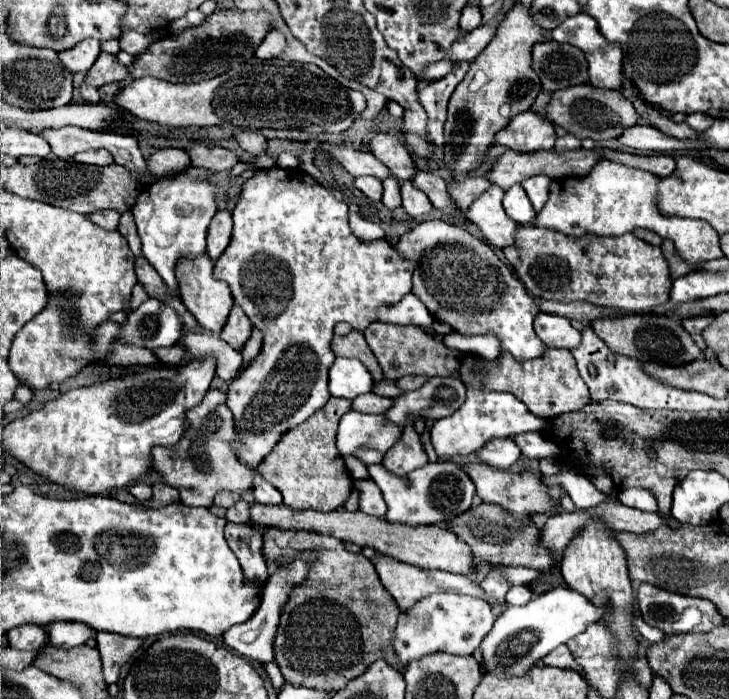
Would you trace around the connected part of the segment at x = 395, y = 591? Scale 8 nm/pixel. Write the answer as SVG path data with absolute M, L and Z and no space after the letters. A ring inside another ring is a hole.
M378 556L374 560L376 572L380 576L380 582L384 584L384 588L392 594L392 598L398 602L400 610L408 610L412 604L416 604L420 598L430 596L434 592L452 592L452 594L468 594L474 598L484 598L486 600L486 592L482 590L482 586L478 582L474 582L470 576L460 576L460 574L450 574L450 572L440 572L440 570L420 570L416 566L398 562L394 558L386 558L386 556Z

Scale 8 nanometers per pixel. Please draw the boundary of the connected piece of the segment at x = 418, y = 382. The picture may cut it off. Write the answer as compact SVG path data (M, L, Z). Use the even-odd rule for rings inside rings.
M404 376L404 378L396 380L396 386L406 392L406 390L418 390L424 382L426 382L426 378L422 378L422 376Z

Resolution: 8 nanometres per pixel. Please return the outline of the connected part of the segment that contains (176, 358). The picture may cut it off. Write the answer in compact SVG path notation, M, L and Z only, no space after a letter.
M180 344L168 346L168 348L160 348L160 350L152 350L154 356L162 362L162 364L178 364L184 358L184 350L180 348Z

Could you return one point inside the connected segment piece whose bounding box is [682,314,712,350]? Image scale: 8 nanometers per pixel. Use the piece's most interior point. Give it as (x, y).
(694, 326)

